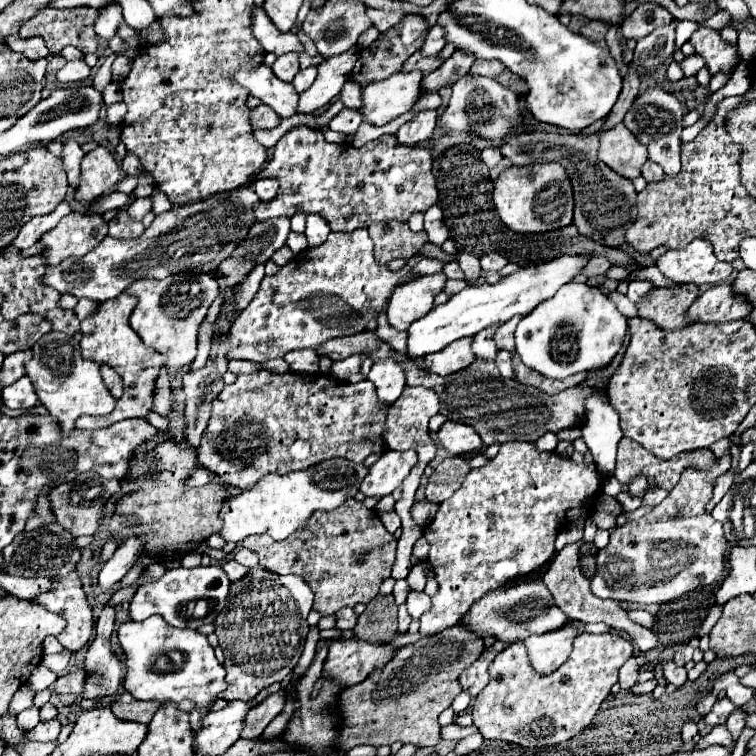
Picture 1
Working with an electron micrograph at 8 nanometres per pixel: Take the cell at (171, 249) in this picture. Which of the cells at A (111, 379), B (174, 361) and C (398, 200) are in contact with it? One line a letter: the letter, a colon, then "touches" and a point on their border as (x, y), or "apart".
A: apart
B: touches (168, 276)
C: touches (253, 210)

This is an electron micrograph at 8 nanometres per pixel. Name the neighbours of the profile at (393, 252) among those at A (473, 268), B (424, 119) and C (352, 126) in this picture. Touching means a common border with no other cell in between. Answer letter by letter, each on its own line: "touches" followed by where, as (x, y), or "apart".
A: apart
B: apart
C: apart

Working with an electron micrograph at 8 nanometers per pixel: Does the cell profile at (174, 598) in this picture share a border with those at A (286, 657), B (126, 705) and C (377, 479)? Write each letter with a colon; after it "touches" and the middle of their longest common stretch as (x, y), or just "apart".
A: touches (226, 600)
B: apart
C: apart

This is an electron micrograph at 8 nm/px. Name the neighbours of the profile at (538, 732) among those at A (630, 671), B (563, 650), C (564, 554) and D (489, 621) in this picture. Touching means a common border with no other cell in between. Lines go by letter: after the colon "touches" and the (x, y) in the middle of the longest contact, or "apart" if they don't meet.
A: touches (623, 665)
B: touches (558, 666)
C: touches (635, 644)
D: touches (515, 642)

